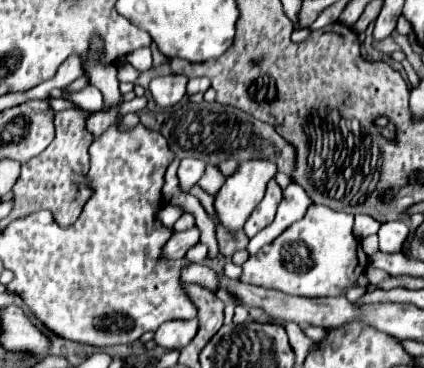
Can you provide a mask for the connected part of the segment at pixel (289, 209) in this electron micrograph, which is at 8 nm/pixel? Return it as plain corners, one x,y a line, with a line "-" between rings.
289,183
283,189
283,201
279,203
273,222
249,241
246,248
249,254
256,254
263,246
277,238
281,231
285,231
291,223
299,221
309,205
311,205
309,195
305,195
301,185

